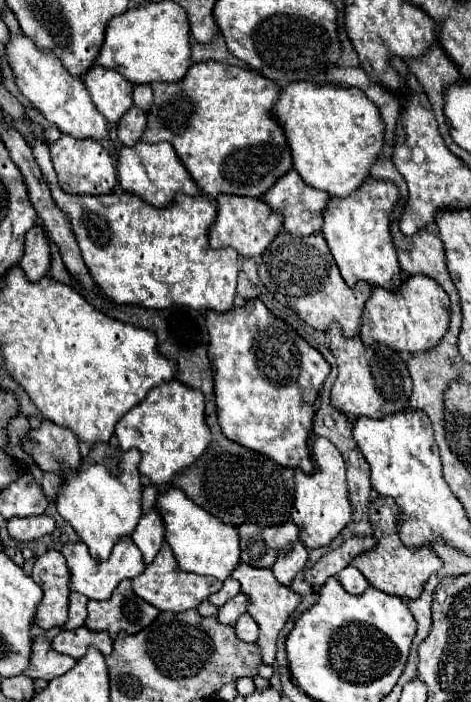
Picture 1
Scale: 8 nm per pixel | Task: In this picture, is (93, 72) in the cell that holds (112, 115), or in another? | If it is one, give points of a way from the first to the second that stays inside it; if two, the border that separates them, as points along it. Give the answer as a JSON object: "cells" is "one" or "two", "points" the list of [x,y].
{"cells":"one","points":[[104,105]]}

